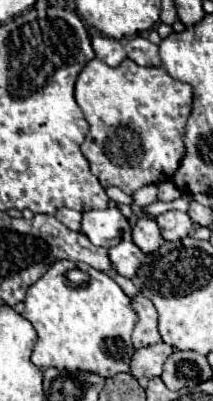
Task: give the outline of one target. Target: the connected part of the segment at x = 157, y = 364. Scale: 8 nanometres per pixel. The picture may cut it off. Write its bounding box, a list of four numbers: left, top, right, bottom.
[132,342,174,378]

